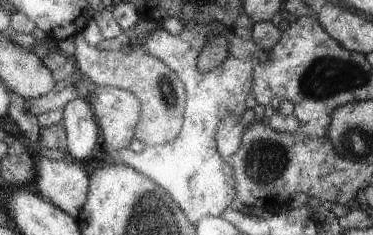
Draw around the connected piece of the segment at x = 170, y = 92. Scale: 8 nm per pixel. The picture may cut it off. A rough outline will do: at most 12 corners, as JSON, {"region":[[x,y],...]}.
{"region":[[75,39],[75,70],[96,86],[133,93],[133,138],[175,139],[185,91],[139,43],[134,53]]}

